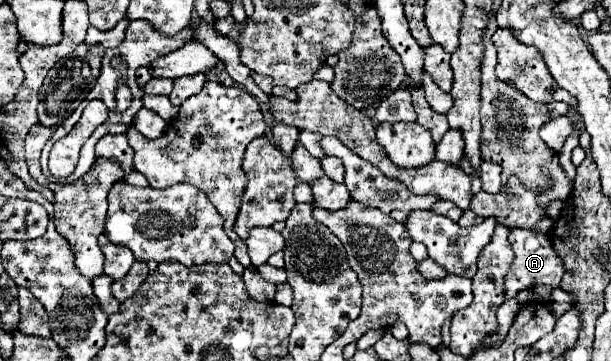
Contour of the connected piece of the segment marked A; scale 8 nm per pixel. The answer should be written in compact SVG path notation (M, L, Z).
M514 230L514 232L510 232L508 240L510 240L512 250L514 250L514 262L510 266L510 272L506 274L506 300L514 298L520 290L524 290L528 286L534 286L534 284L544 284L544 286L550 286L550 288L558 288L560 278L564 274L564 268L562 268L560 256L554 252L546 234L536 232L536 230L534 232Z

